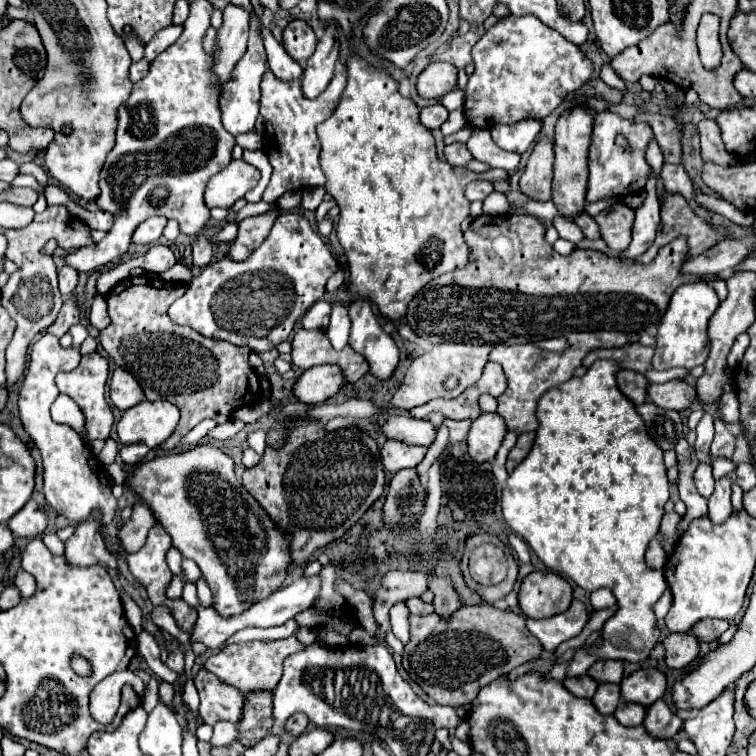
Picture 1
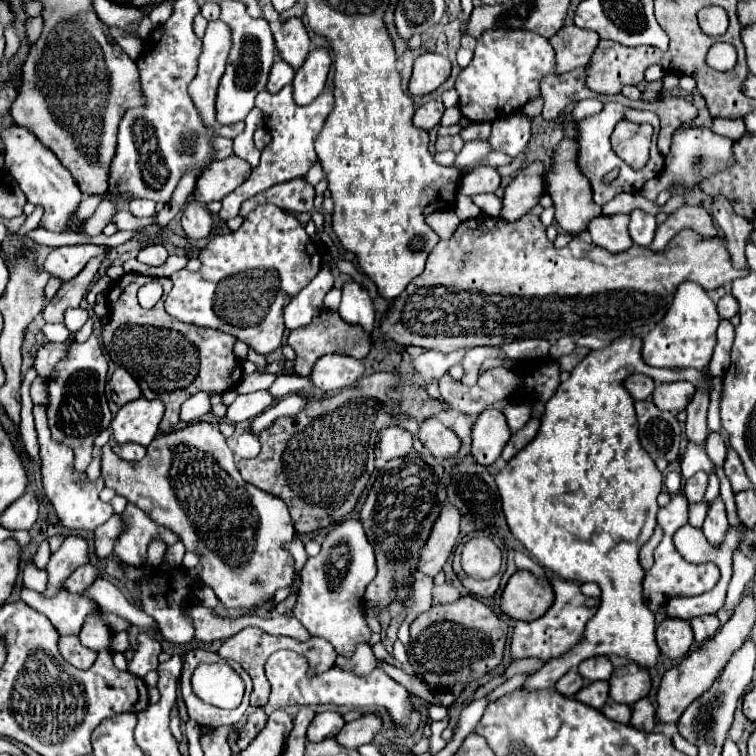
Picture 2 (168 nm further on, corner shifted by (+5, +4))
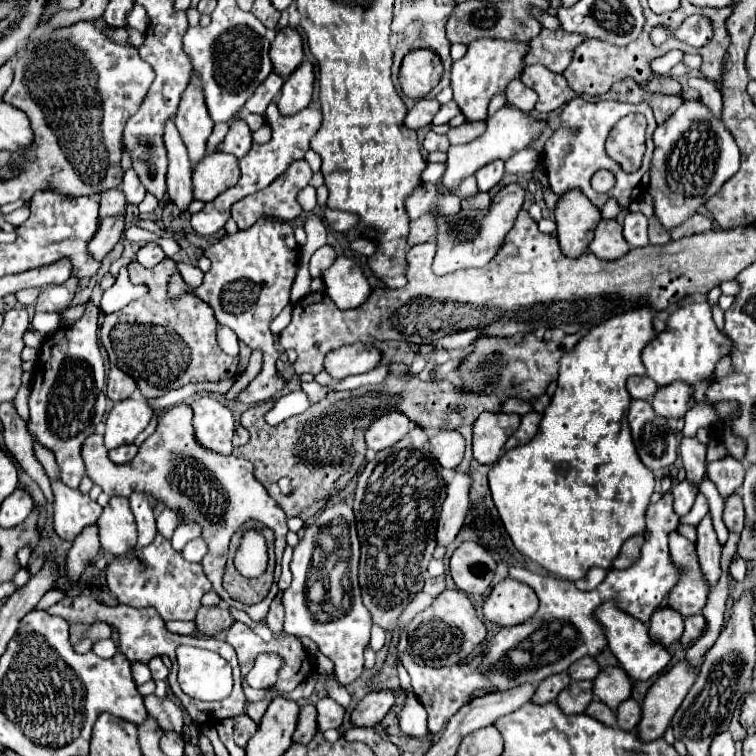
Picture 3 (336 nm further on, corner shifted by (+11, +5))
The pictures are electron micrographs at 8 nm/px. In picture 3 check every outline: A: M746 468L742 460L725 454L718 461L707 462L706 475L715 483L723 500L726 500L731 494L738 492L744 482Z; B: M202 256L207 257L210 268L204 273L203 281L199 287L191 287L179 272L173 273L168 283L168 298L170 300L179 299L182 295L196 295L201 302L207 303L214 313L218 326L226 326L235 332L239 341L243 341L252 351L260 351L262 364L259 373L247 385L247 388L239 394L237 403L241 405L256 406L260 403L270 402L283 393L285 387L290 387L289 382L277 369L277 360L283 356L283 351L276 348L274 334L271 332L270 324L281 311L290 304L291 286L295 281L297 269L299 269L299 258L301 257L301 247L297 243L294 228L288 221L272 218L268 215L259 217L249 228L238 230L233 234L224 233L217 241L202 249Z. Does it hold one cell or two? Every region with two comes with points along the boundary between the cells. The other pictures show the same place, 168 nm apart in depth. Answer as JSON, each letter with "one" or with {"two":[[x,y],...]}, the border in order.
{"A":"one","B":"one"}

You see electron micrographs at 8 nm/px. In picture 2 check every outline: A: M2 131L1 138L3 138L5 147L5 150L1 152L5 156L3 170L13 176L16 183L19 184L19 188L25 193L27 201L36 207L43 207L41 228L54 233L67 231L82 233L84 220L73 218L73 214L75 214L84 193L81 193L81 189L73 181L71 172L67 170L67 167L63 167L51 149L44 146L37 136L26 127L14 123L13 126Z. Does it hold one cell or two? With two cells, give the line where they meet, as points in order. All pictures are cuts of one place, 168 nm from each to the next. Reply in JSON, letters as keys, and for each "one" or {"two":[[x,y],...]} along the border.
{"A":"one"}

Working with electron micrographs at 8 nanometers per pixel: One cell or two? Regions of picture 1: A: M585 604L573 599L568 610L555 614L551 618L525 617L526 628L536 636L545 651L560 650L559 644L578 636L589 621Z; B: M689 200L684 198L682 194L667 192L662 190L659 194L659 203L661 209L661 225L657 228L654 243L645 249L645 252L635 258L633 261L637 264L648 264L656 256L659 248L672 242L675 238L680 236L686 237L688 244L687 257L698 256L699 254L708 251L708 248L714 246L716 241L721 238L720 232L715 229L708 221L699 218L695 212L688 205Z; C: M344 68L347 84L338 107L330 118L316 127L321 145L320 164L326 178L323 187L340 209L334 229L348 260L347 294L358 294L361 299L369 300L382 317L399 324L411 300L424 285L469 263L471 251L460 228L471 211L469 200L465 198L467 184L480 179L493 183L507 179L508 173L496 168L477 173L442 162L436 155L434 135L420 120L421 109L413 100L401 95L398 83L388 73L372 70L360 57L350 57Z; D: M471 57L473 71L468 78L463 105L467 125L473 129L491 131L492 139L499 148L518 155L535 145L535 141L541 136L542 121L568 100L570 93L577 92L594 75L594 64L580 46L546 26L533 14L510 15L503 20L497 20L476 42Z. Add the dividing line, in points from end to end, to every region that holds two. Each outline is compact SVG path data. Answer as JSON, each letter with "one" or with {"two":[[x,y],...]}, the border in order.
{"A":"one","B":"one","C":"one","D":{"two":[[541,121],[528,118],[513,123],[497,123],[490,130]]}}

